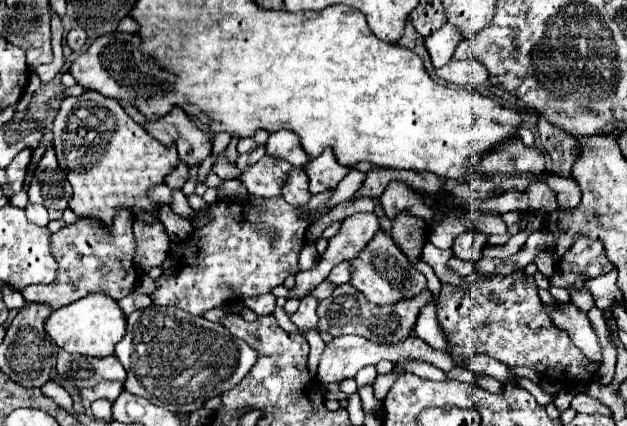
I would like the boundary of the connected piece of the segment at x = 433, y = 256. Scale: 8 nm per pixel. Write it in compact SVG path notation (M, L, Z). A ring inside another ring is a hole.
M426 242L426 248L422 250L422 260L432 266L434 274L440 278L442 284L462 286L462 278L448 268L448 260L450 260L452 256L454 256L452 250L440 250L440 248L436 248L436 246L430 244L430 242Z

